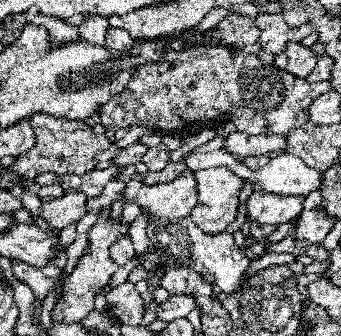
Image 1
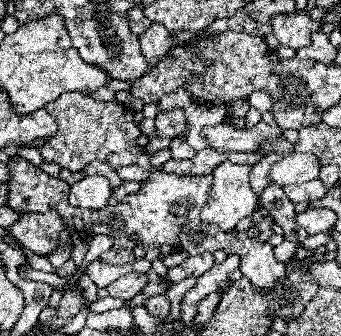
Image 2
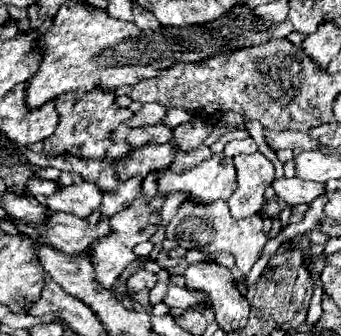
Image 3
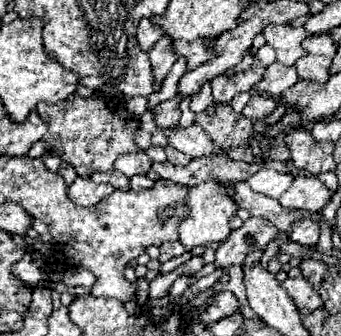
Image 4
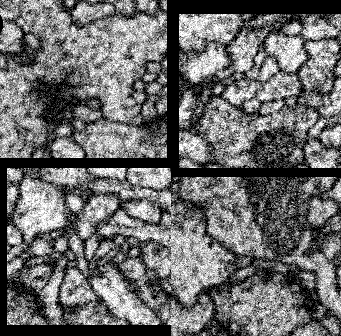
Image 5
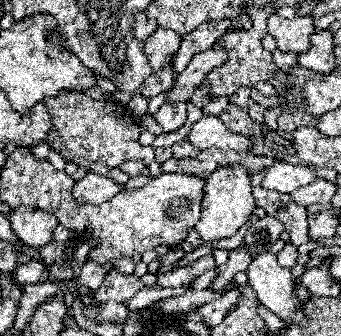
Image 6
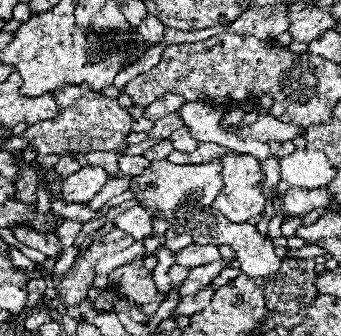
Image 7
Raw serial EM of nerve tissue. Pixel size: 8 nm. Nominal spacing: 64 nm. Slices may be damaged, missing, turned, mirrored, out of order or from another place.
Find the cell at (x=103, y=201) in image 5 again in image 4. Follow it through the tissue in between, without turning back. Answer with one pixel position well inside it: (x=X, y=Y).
(x=257, y=233)

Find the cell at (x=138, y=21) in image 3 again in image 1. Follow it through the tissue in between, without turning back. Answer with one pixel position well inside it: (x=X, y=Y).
(x=118, y=40)

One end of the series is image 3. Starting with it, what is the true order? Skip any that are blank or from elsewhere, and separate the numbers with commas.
3, 1, 7, 2, 6, 4, 5

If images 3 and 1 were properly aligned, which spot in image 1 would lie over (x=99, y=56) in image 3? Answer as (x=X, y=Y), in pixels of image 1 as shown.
(x=69, y=76)

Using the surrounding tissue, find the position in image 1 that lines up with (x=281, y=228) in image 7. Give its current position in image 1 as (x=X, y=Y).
(x=256, y=236)

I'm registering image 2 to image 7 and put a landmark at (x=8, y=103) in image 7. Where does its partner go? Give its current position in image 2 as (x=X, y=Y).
(x=4, y=120)

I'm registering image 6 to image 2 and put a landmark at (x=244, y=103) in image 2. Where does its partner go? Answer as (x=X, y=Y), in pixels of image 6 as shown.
(x=246, y=101)

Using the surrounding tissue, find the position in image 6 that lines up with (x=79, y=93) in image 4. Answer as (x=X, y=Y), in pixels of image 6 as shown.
(x=81, y=93)

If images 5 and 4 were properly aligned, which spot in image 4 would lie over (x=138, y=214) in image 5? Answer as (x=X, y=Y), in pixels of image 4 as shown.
(x=294, y=235)

